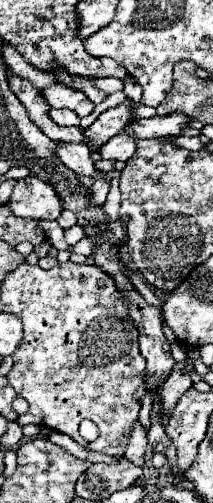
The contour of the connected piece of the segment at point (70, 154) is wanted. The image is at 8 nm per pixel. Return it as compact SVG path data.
M60 144L58 148L58 158L64 162L66 168L70 168L76 174L90 176L94 180L102 180L106 172L96 170L94 160L90 158L90 148L82 144Z

